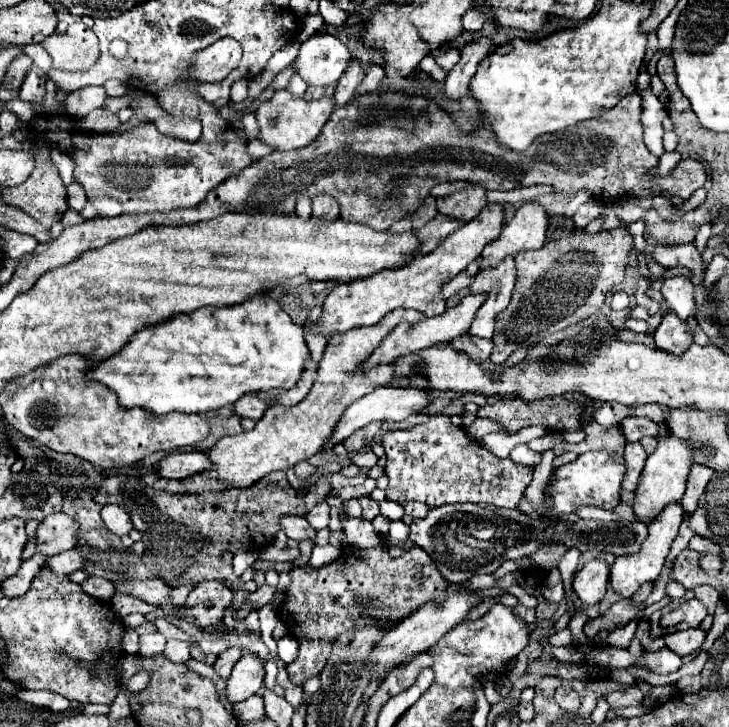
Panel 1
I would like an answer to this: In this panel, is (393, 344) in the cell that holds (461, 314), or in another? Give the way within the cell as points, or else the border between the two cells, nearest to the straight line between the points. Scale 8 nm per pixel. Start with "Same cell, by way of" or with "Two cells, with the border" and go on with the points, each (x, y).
Same cell, by way of (390, 343)

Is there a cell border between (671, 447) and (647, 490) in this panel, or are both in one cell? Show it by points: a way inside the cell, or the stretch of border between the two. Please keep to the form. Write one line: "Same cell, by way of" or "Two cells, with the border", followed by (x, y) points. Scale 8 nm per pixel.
Same cell, by way of (675, 469)

